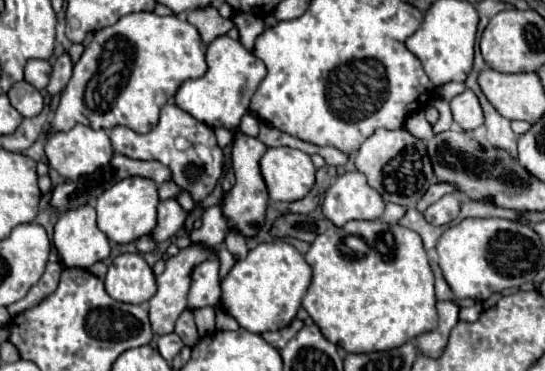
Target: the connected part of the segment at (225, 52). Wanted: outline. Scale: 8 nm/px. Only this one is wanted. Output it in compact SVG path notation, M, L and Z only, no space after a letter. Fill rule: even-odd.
M221 35L217 37L205 51L207 59L207 73L199 79L185 81L177 93L175 93L175 103L193 115L197 121L203 121L209 127L225 127L229 131L239 129L241 117L249 111L249 101L265 77L267 69L261 59L257 59L253 53L249 53L239 41Z

